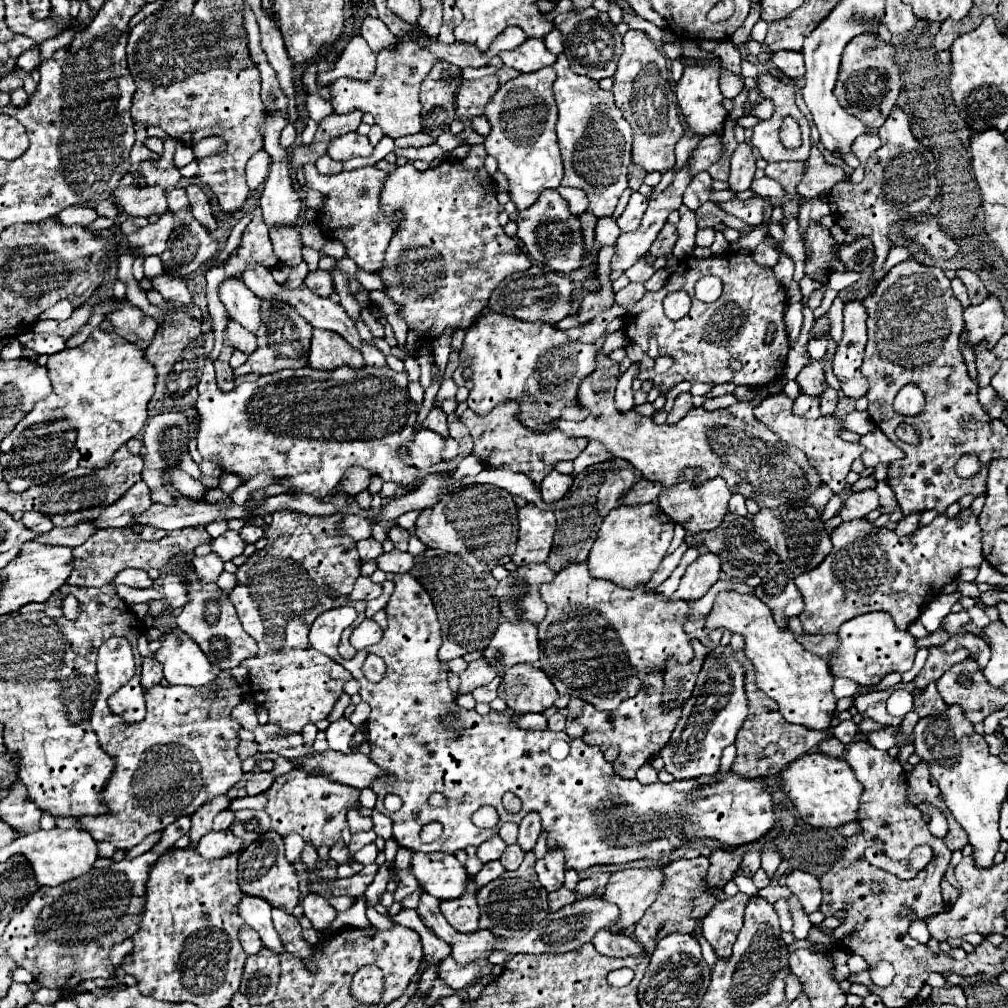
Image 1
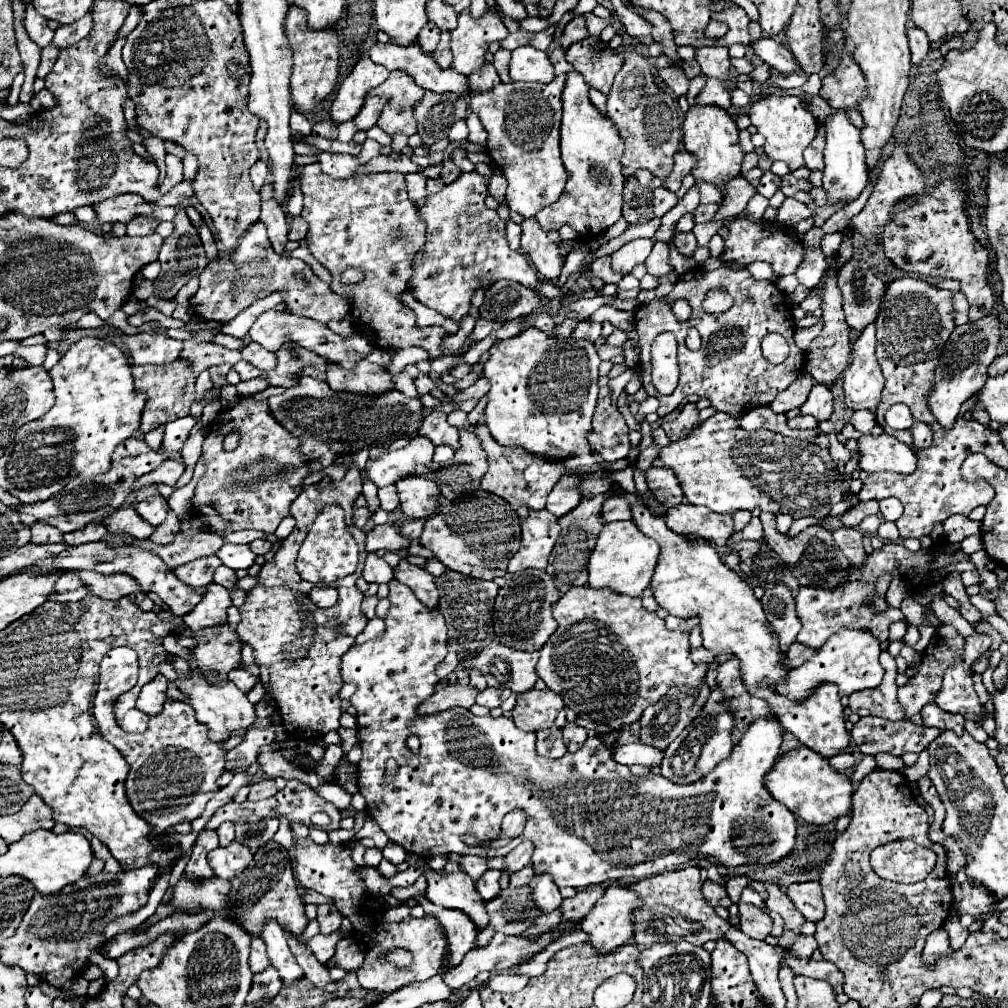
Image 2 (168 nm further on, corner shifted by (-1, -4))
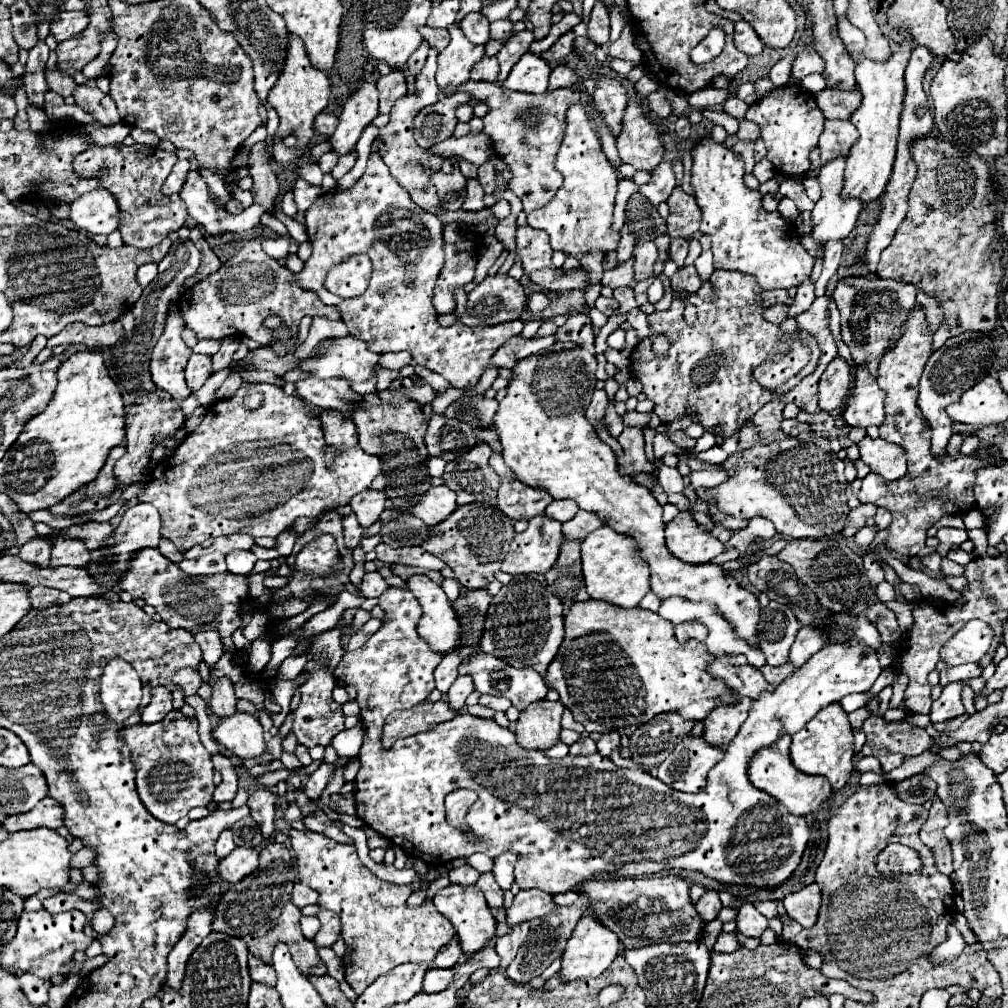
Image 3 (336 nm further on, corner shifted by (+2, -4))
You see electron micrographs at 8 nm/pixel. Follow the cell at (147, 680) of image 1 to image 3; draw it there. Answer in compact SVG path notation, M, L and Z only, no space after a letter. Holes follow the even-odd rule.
M164 686L164 688L154 690L152 702L140 712L140 718L144 724L154 724L154 722L160 722L170 710L172 710L172 694Z

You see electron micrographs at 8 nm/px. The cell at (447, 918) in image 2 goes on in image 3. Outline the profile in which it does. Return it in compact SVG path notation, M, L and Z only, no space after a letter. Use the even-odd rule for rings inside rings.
M452 938L436 956L434 966L436 968L454 968L462 956L462 950L458 950L458 938Z

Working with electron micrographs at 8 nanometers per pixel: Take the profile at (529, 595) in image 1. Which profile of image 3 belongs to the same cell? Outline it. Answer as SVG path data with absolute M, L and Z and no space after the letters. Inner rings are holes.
M516 576L510 584L500 588L500 592L492 598L492 602L488 606L484 632L480 638L480 652L496 656L514 668L528 666L528 668L540 672L542 676L546 676L546 670L548 670L550 662L556 658L562 640L564 640L564 606L550 592L544 576Z

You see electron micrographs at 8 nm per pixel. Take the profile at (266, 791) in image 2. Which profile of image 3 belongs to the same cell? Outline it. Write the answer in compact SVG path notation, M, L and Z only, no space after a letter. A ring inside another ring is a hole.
M258 788L248 798L250 816L258 822L264 840L270 840L274 836L274 794L266 788Z

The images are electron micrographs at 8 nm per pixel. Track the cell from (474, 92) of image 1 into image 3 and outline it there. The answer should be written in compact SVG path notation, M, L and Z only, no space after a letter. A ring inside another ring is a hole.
M484 56L478 62L478 66L472 68L472 80L476 80L476 82L496 82L498 80L498 72L500 72L498 60L494 56L492 58Z

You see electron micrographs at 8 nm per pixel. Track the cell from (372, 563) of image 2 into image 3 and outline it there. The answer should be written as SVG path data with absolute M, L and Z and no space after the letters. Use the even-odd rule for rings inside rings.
M370 572L362 580L362 594L366 598L378 598L386 588L388 588L388 584L378 572Z

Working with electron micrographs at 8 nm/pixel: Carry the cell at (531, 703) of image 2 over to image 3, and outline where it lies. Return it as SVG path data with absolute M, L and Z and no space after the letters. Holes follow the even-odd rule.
M542 700L534 702L534 706L528 706L516 722L518 744L526 750L538 752L552 748L560 738L562 712L564 712L562 702Z

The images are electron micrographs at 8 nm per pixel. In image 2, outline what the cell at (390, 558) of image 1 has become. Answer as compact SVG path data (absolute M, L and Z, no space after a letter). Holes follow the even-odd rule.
M401 558L399 566L393 570L395 572L395 578L399 582L403 582L405 586L409 586L415 596L427 604L427 608L435 608L437 606L437 598L439 598L439 592L437 592L437 586L433 582L433 576L429 572L425 572L423 568L419 566L413 566L407 562L407 558Z

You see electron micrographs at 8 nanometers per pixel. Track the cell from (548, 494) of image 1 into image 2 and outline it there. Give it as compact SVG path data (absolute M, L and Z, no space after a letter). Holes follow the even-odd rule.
M565 474L553 486L553 490L547 496L547 510L553 516L559 518L559 516L567 514L569 510L573 510L573 506L577 506L577 502L581 500L579 482L581 482L581 478L577 478L577 474Z

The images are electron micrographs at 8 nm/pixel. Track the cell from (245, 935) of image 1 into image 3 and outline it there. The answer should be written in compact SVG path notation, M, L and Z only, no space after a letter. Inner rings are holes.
M248 956L248 968L250 968L250 978L252 982L260 982L266 986L276 986L276 972L270 964L264 964L256 956Z

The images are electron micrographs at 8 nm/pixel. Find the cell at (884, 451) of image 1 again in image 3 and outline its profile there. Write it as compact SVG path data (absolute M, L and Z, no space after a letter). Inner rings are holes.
M864 436L858 442L858 448L862 462L866 462L872 472L880 474L884 480L892 482L906 476L906 456L900 446L894 446L882 438L872 440L870 436Z

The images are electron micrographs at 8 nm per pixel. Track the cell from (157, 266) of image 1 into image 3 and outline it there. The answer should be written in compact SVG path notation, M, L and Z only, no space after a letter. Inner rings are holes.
M146 264L146 266L140 266L138 268L138 282L146 288L158 274L158 266L156 264Z

